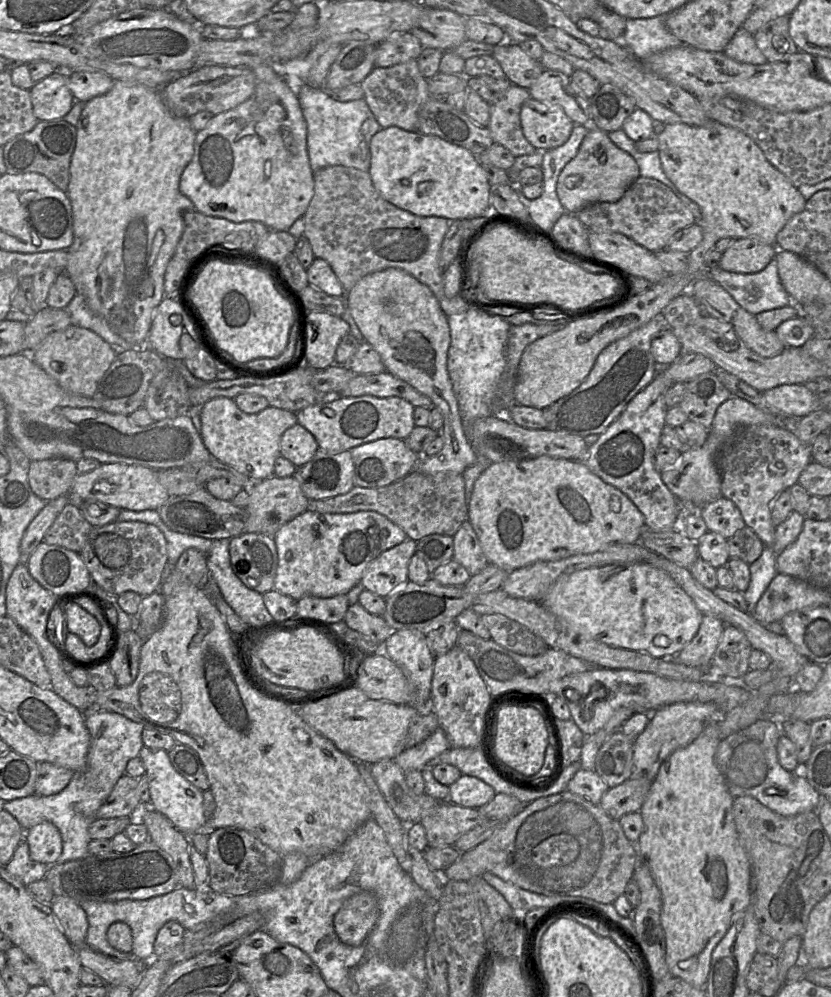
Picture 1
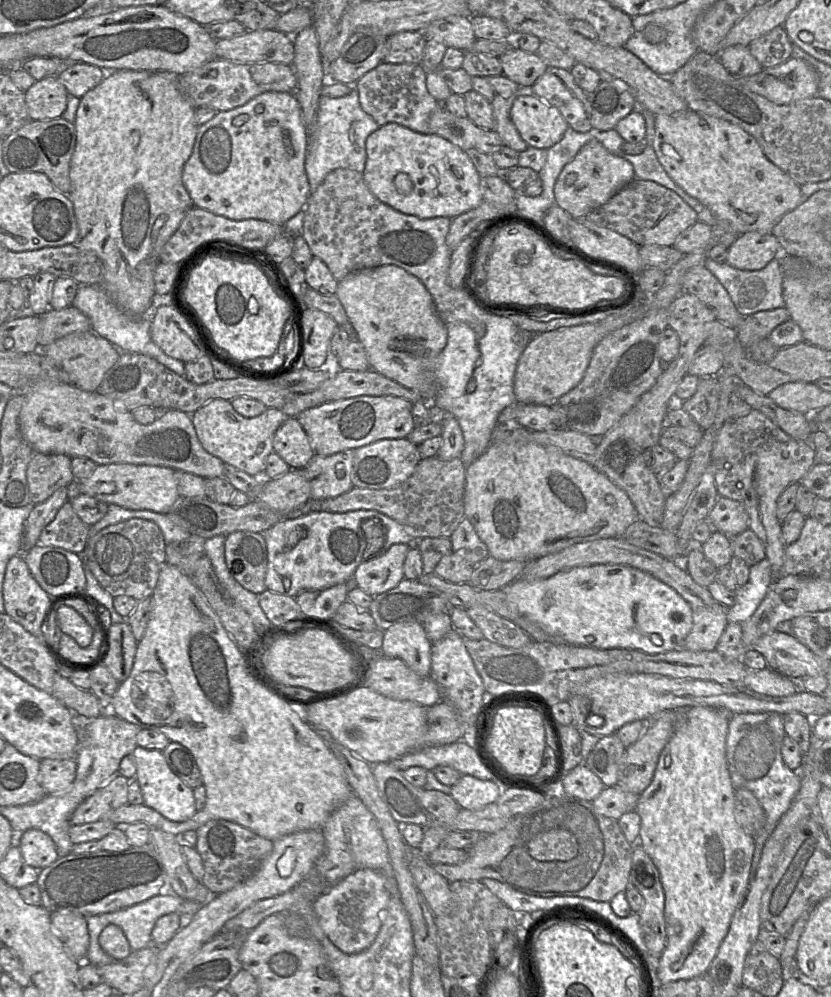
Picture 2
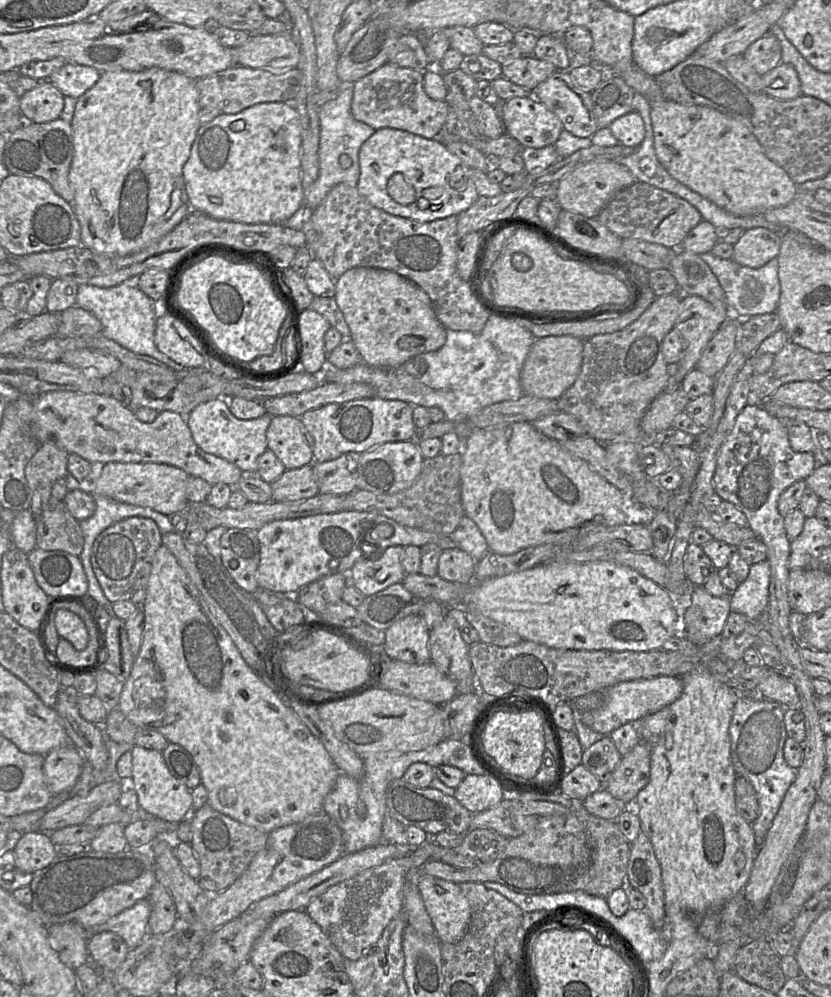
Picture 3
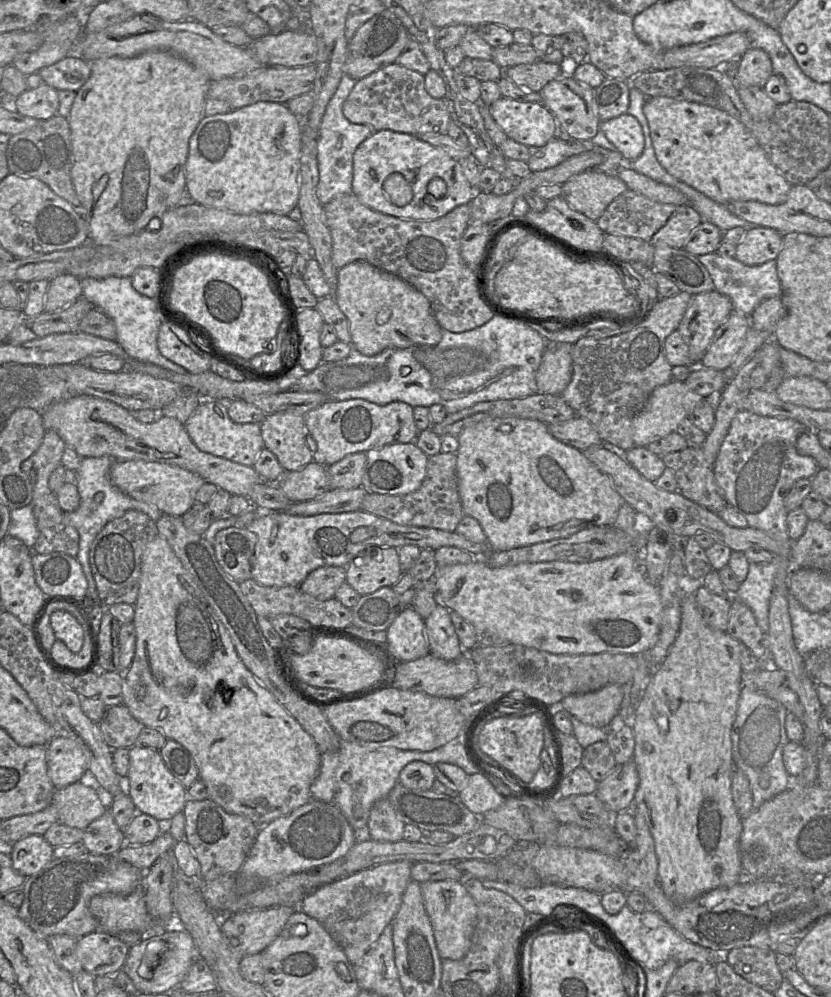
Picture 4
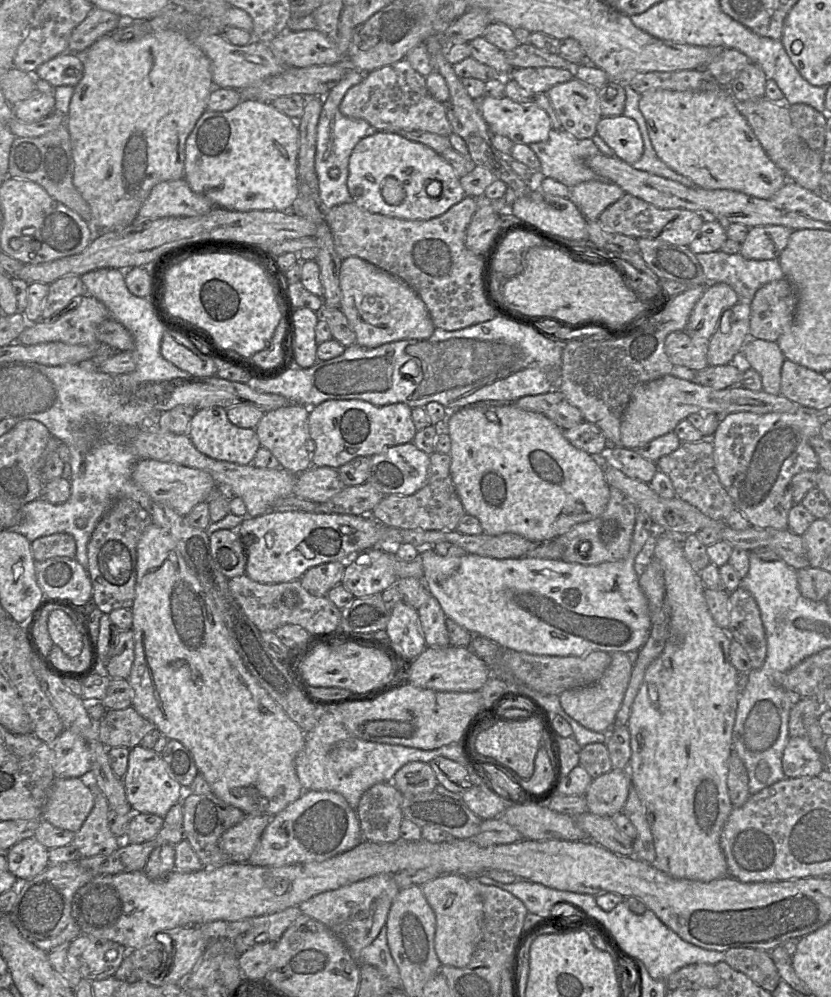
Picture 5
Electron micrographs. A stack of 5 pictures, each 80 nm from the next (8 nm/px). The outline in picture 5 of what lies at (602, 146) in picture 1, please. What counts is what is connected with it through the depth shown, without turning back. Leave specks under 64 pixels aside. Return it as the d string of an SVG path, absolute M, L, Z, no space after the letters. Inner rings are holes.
M587 181L570 189L569 198L587 221L598 220L600 214L618 201L625 192L610 181Z

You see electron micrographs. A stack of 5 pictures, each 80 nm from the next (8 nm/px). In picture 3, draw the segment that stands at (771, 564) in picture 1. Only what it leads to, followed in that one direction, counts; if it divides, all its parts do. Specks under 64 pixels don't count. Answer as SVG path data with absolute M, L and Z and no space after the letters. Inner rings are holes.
M767 559L750 565L747 578L738 584L729 597L730 612L756 621L768 605L769 583L770 565Z

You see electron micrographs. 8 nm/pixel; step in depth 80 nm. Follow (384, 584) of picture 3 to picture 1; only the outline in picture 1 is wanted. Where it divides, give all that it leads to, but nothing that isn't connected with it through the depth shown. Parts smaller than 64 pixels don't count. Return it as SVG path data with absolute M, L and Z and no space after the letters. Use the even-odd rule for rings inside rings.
M407 537L372 560L360 579L364 588L384 598L408 581L408 564L416 552L416 542Z

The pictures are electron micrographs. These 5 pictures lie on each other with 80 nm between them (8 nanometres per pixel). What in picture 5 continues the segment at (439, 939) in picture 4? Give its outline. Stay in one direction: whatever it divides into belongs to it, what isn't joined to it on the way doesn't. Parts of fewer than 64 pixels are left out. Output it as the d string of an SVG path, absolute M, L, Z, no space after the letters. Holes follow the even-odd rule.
M442 874L421 888L436 917L434 947L440 963L465 968L482 938L484 909L480 896L466 877L455 874Z

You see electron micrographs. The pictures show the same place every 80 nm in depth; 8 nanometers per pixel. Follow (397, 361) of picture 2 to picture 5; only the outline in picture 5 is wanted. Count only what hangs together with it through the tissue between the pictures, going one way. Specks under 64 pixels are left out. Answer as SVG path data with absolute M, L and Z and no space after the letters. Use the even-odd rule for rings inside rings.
M351 256L342 261L339 280L340 310L356 335L357 345L371 349L390 342L426 340L432 336L436 327L424 302L402 279Z

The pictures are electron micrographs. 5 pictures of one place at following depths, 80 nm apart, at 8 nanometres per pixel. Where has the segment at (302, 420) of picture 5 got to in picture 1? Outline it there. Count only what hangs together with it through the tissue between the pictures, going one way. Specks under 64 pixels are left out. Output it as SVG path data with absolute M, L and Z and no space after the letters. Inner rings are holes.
M298 422L288 428L280 439L280 455L296 467L306 464L318 450L314 436Z

